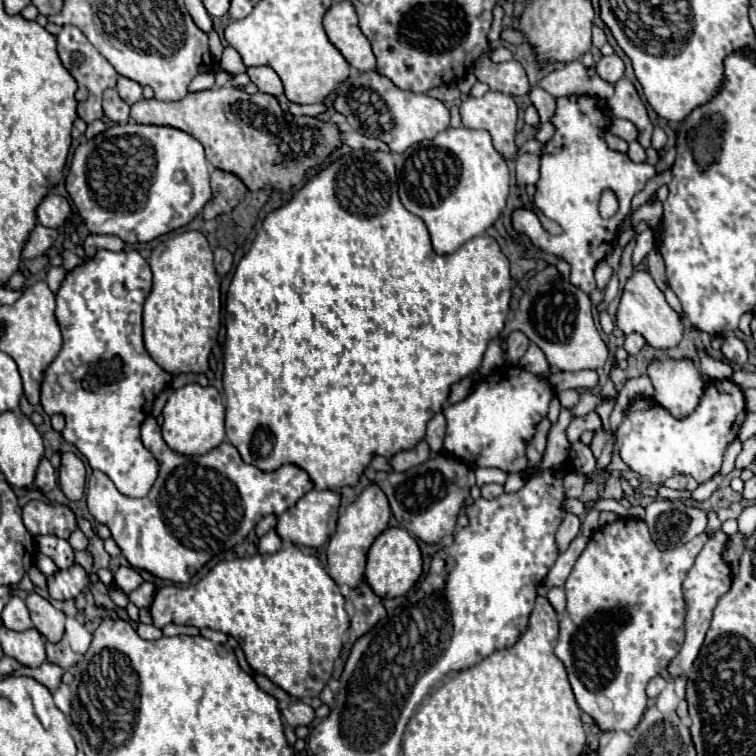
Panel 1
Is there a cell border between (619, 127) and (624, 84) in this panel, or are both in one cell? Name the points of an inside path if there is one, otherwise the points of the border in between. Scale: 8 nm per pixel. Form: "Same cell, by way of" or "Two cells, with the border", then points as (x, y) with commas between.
Two cells, with the border (611, 118), (627, 119), (628, 121), (631, 121), (638, 128), (639, 135), (637, 140)

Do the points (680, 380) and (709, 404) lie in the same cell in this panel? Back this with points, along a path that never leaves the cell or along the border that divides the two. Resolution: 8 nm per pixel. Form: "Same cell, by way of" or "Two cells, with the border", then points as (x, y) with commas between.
Two cells, with the border (653, 399), (676, 419), (685, 419), (691, 416), (700, 404), (705, 386)

